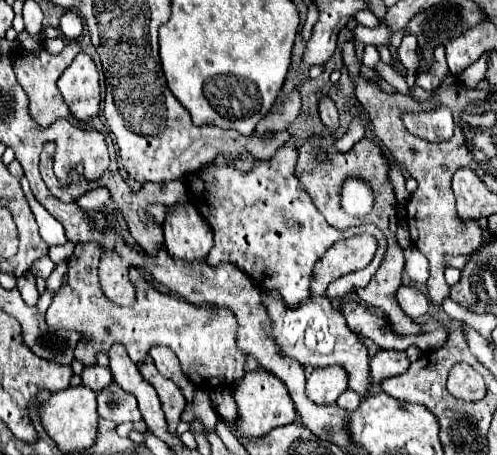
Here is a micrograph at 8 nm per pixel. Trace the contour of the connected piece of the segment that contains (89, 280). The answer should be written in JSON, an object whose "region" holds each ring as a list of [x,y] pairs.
{"region":[[[84,242],[84,244],[76,244],[74,254],[68,260],[68,284],[62,286],[54,298],[52,304],[46,312],[46,322],[48,328],[52,330],[78,330],[84,336],[90,338],[90,342],[81,341],[74,350],[74,358],[80,360],[84,366],[94,366],[97,364],[96,355],[108,354],[108,350],[116,344],[124,346],[128,356],[132,358],[132,362],[140,364],[144,362],[144,358],[148,356],[148,350],[152,350],[154,346],[168,346],[174,350],[174,354],[178,356],[184,376],[188,376],[188,380],[202,390],[210,390],[214,386],[220,384],[234,384],[244,376],[244,360],[246,356],[236,348],[236,318],[232,316],[232,312],[228,310],[220,310],[220,308],[208,308],[208,306],[194,306],[188,304],[186,300],[162,294],[158,290],[154,290],[144,276],[132,266],[130,268],[130,282],[136,290],[136,302],[128,308],[116,306],[114,302],[110,302],[98,282],[98,264],[102,260],[104,248],[98,242]]]}

